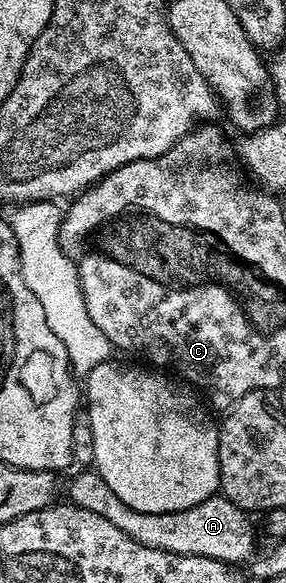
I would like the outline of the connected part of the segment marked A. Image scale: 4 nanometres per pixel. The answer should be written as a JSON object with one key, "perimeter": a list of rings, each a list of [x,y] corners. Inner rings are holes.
{"perimeter":[[[80,470],[80,473],[68,484],[67,499],[82,510],[90,510],[106,522],[114,522],[122,534],[137,540],[142,546],[166,550],[183,556],[201,556],[214,558],[223,564],[238,566],[251,561],[256,548],[256,536],[252,533],[249,513],[230,502],[223,494],[206,498],[206,502],[191,504],[186,510],[177,512],[143,512],[134,510],[95,470]]]}

